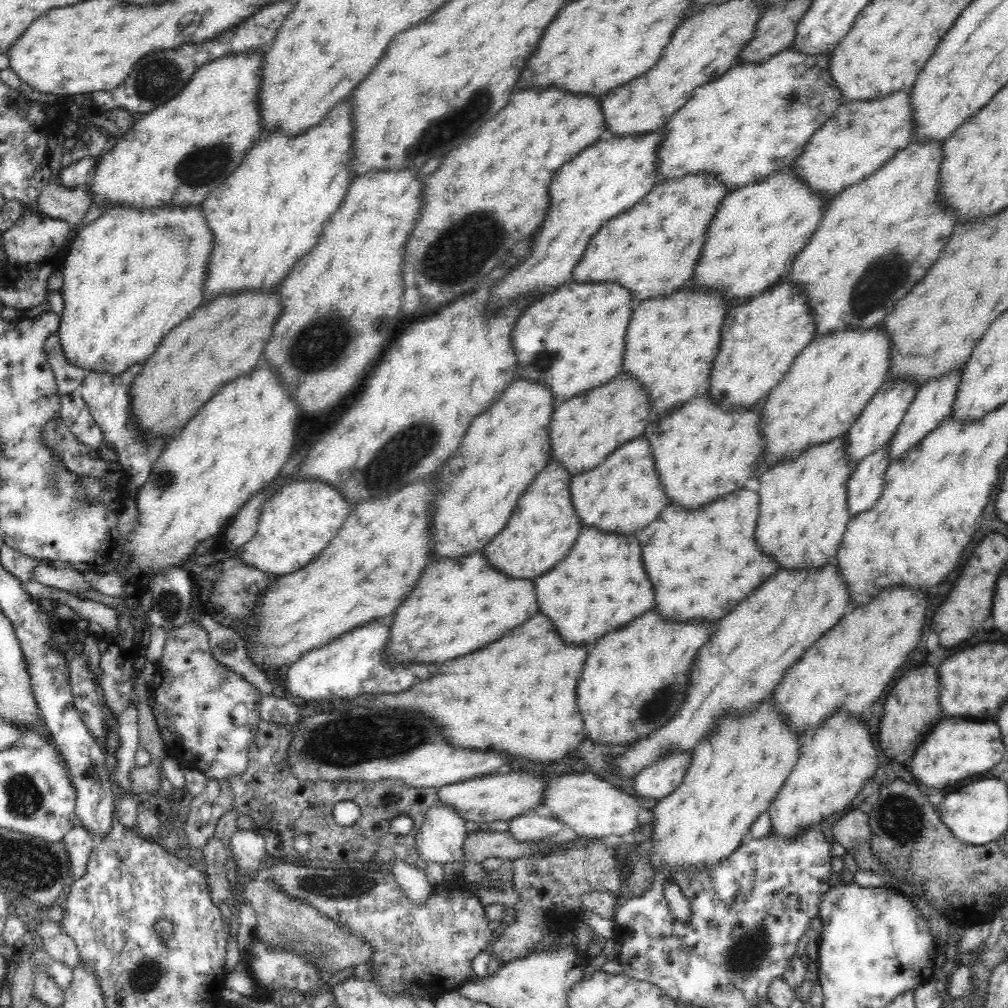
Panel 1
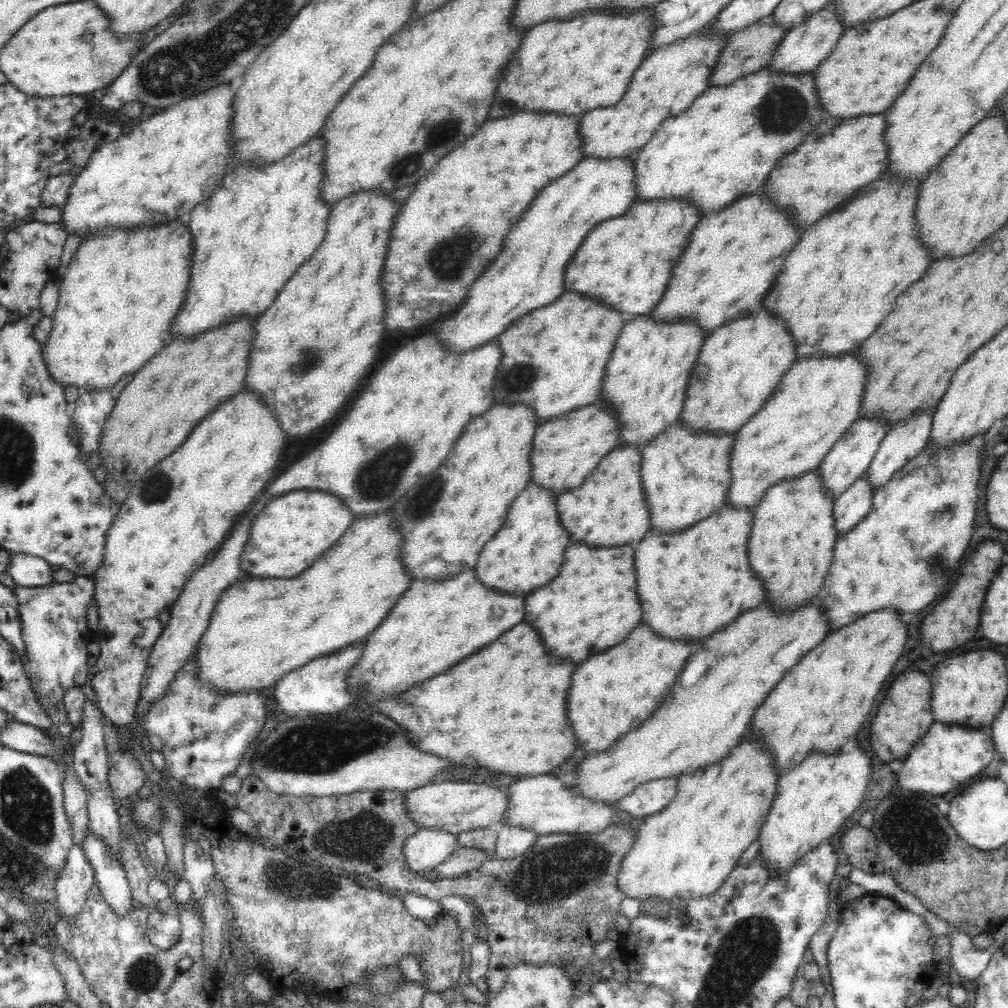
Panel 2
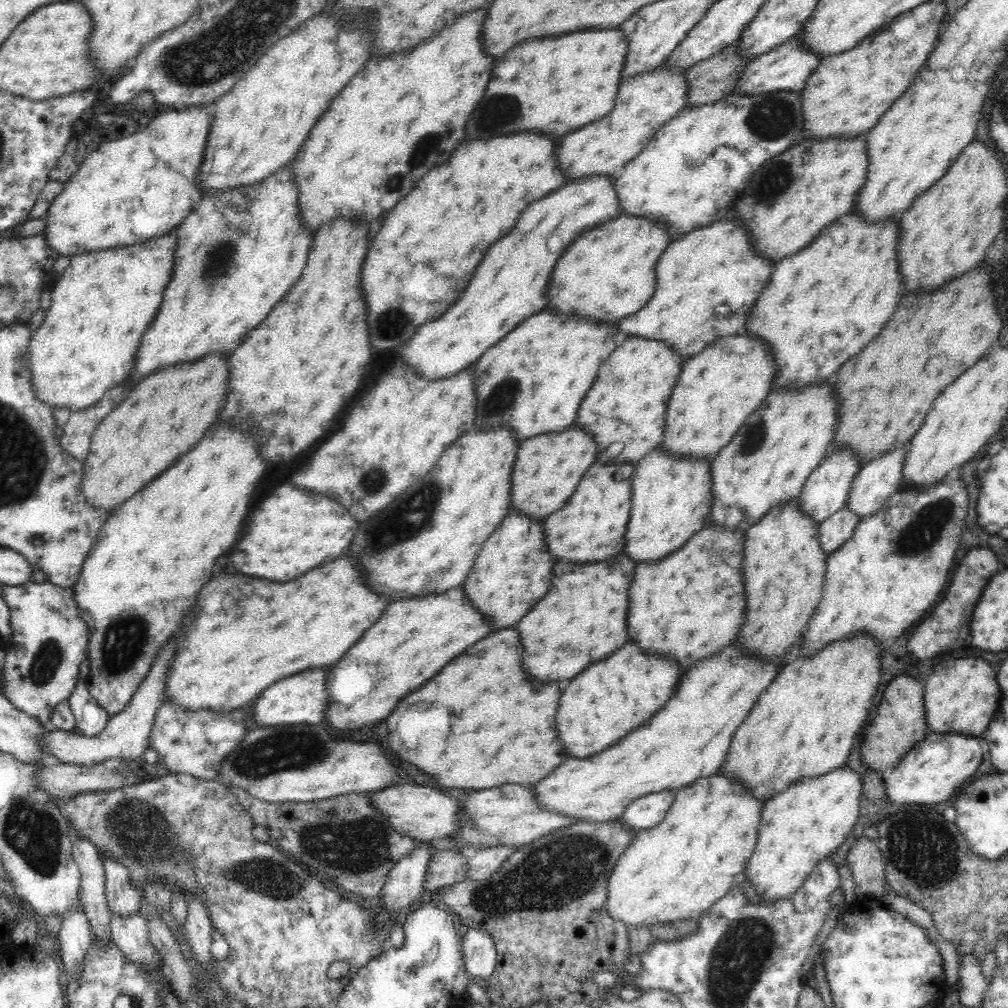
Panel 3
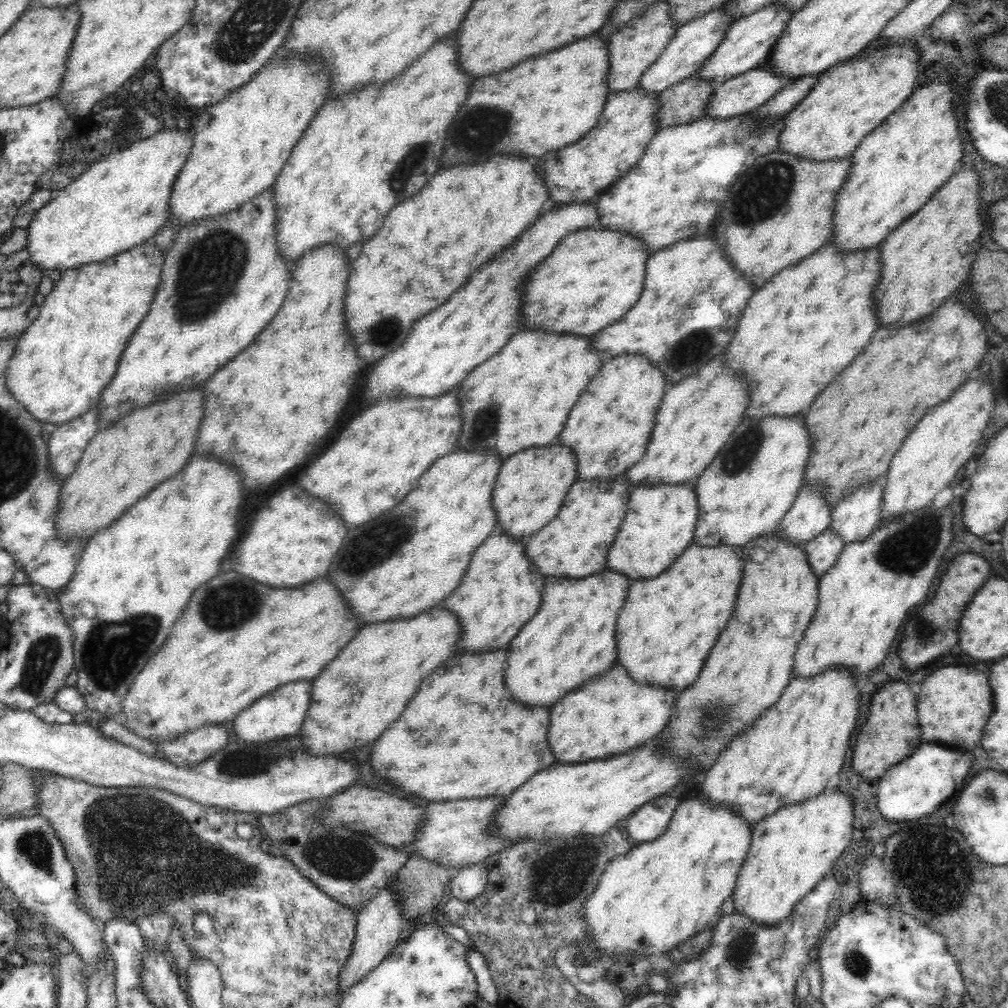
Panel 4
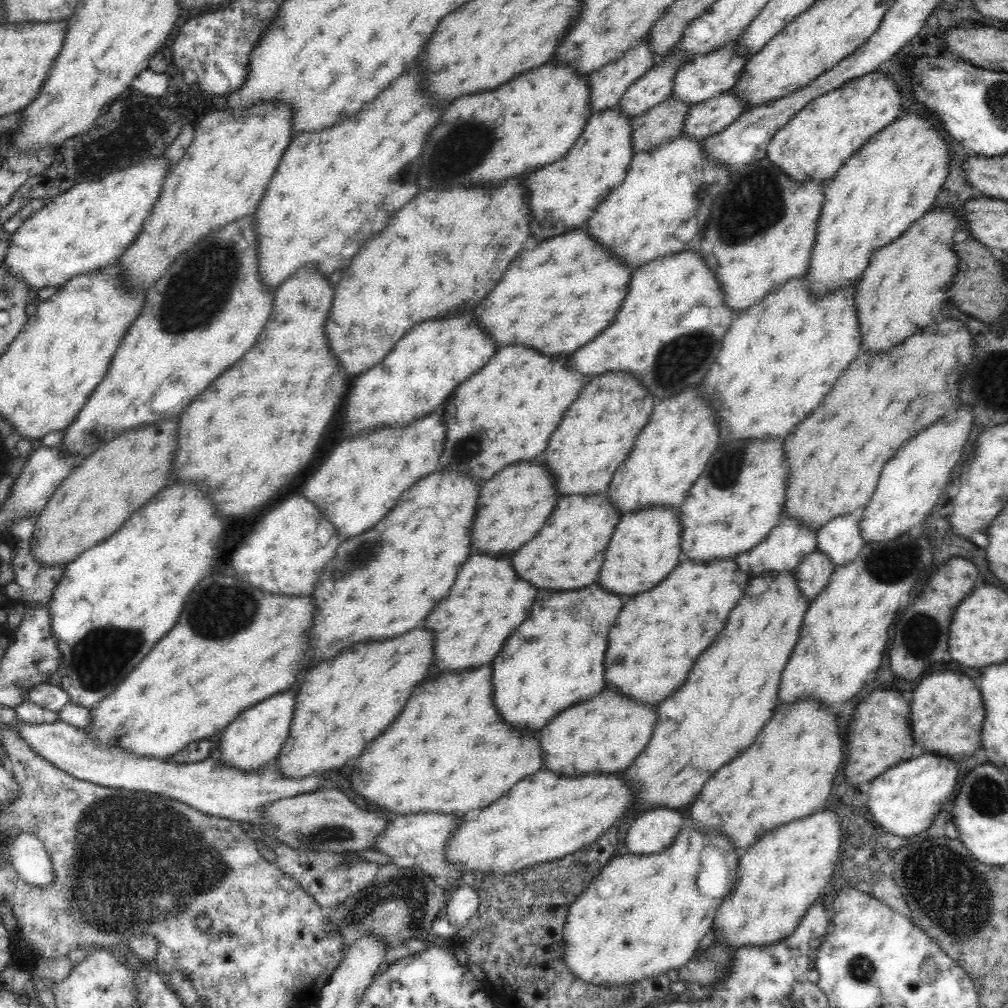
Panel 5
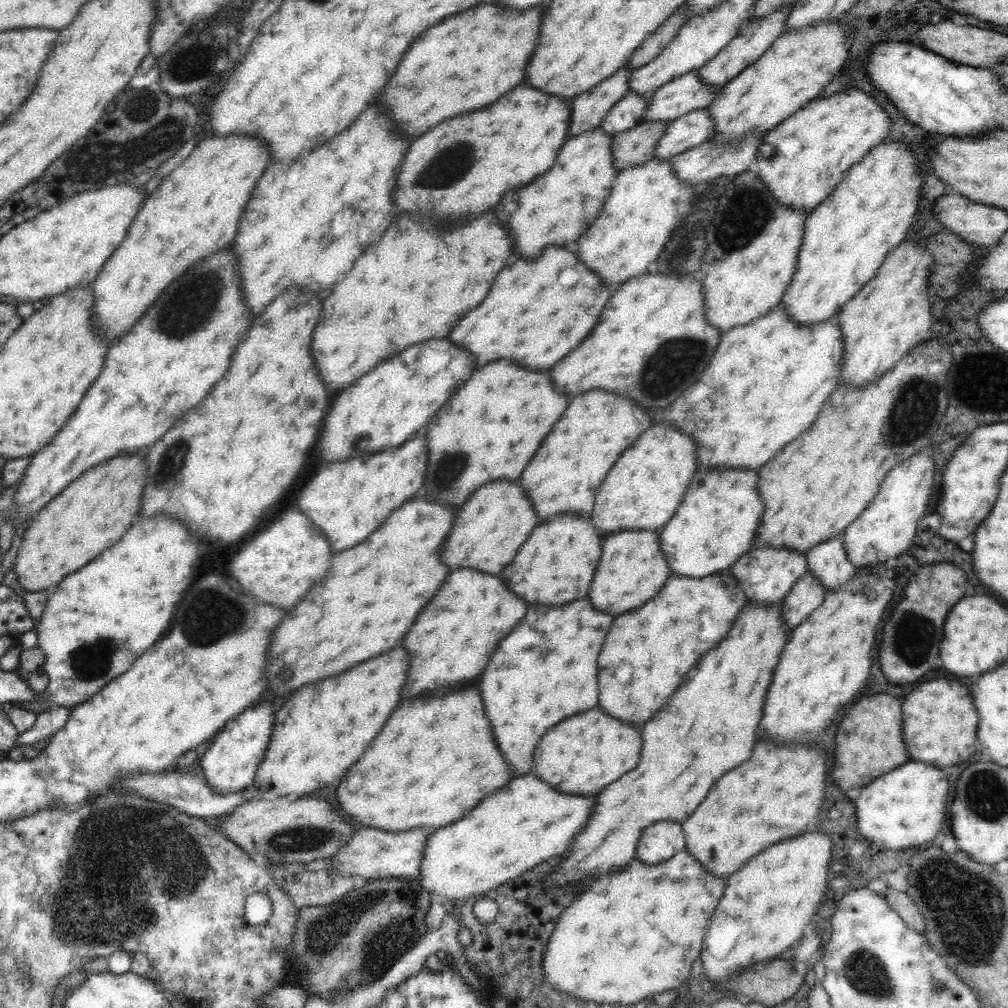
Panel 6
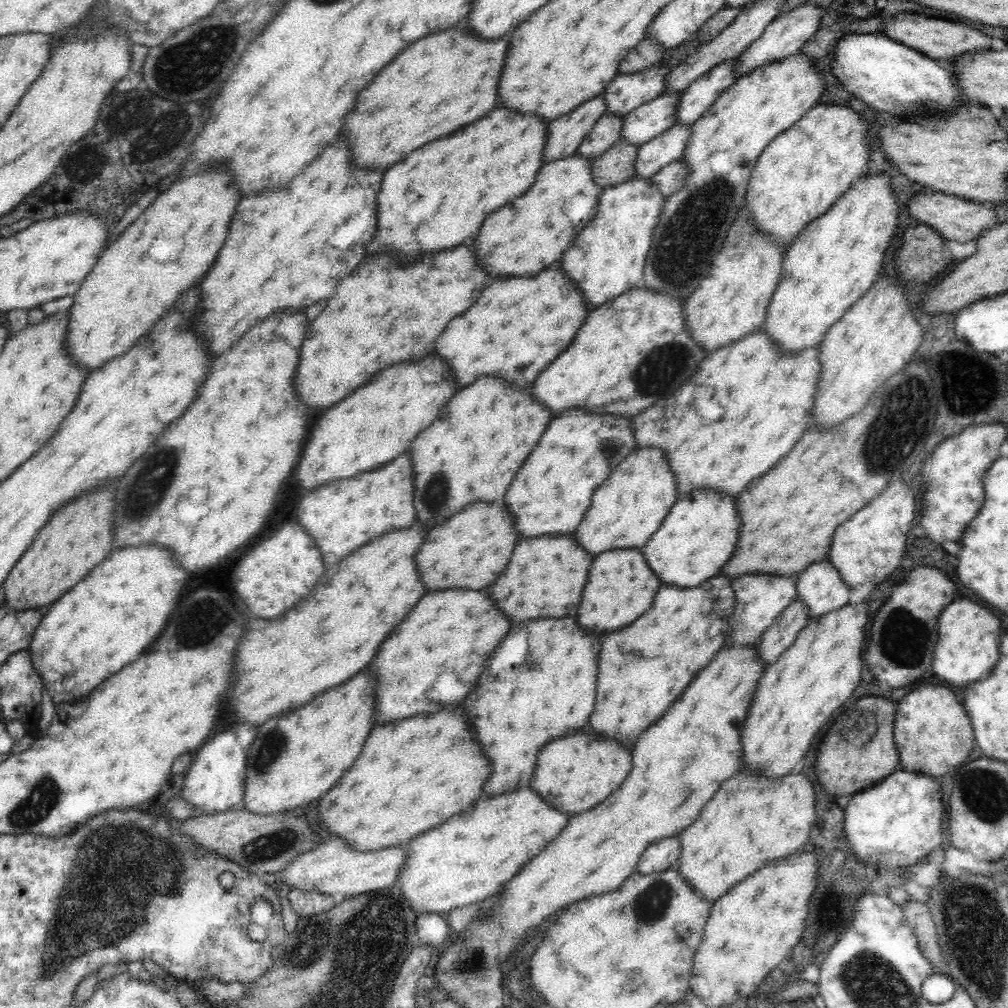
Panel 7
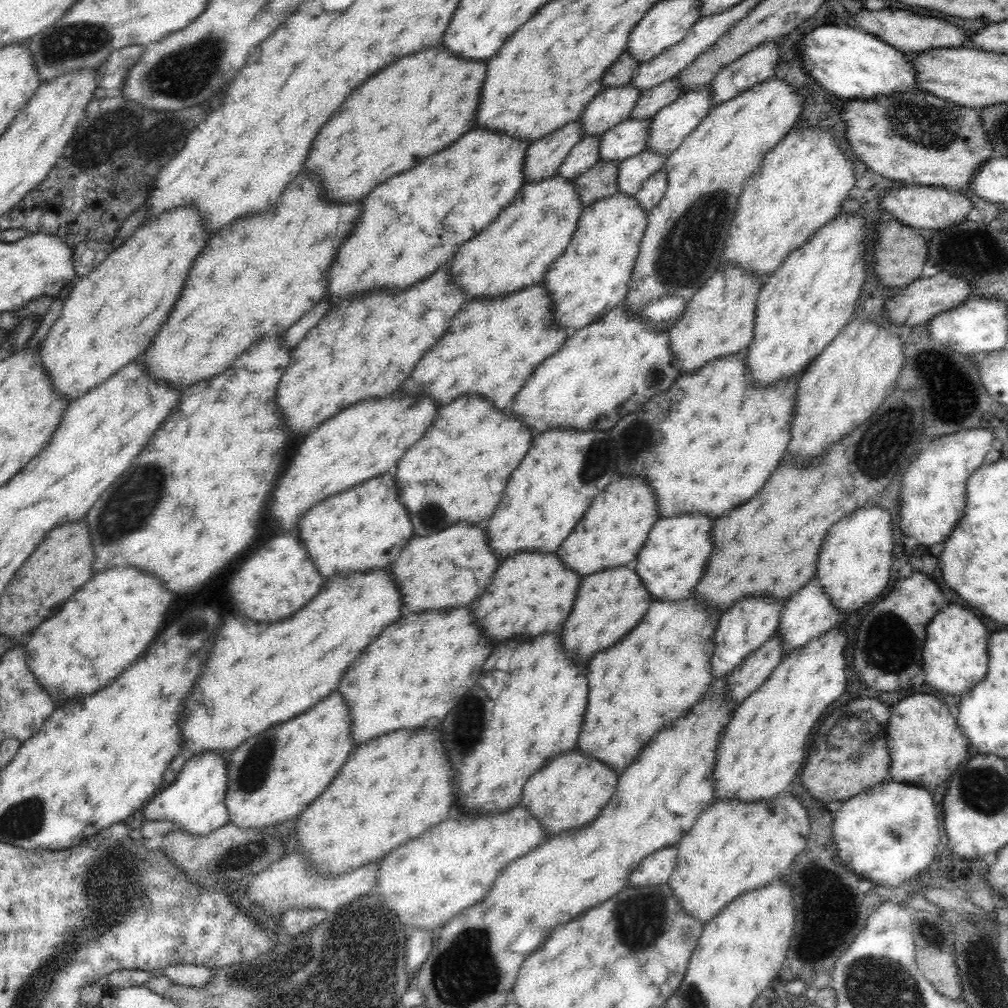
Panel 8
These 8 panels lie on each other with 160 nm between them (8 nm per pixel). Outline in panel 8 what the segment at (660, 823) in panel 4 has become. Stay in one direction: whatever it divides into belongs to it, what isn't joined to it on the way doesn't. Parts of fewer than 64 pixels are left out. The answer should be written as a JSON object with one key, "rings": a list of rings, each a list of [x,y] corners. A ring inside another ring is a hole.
{"rings":[[[664,848],[644,858],[644,861],[630,874],[628,886],[634,888],[648,888],[660,886],[669,882],[674,872],[678,848]]]}

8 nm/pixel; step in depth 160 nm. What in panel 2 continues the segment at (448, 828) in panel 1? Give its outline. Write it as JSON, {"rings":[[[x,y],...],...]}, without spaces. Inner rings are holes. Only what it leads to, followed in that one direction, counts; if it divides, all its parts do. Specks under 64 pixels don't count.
{"rings":[[[418,829],[403,849],[409,872],[424,876],[435,870],[457,848],[457,835],[438,829]]]}

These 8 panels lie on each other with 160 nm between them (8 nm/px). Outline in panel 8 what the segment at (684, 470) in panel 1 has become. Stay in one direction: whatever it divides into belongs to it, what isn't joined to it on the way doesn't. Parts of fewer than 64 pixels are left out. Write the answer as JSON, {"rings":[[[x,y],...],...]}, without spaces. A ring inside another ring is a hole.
{"rings":[[[614,568],[586,576],[580,582],[580,590],[576,594],[570,618],[564,622],[566,628],[562,628],[560,638],[564,650],[574,658],[582,658],[576,662],[586,664],[596,652],[620,642],[644,618],[650,602],[652,600],[648,598],[648,592],[642,587],[640,577],[636,576],[634,570]]]}

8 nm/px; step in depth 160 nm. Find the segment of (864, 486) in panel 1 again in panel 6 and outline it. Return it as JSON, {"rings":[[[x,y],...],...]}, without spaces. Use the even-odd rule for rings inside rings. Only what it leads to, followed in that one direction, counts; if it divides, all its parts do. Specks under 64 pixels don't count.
{"rings":[[[806,572],[798,580],[798,584],[792,586],[792,592],[788,592],[781,604],[782,623],[786,624],[788,630],[794,630],[816,607],[823,603],[824,599],[824,587],[818,583],[816,577],[812,577],[812,573]]]}

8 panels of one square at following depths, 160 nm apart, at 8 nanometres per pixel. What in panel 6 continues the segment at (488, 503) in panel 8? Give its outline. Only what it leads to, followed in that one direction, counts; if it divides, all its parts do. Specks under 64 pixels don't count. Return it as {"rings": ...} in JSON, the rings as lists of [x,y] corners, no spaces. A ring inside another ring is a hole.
{"rings":[[[498,360],[476,370],[472,378],[443,405],[423,430],[423,433],[426,432],[424,447],[428,448],[428,468],[424,470],[426,500],[448,504],[445,508],[456,510],[465,503],[464,500],[468,500],[472,492],[484,484],[498,480],[518,480],[536,448],[540,448],[544,436],[552,430],[556,420],[560,420],[566,406],[568,398],[554,390],[546,372],[530,372],[506,360]]]}

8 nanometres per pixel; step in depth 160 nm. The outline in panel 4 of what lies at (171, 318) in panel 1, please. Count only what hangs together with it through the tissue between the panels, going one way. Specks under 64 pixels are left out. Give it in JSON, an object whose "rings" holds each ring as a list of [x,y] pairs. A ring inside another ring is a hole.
{"rings":[[[149,241],[101,263],[80,265],[61,273],[51,292],[40,305],[39,314],[18,337],[13,356],[5,369],[6,389],[13,400],[41,424],[60,426],[96,406],[104,388],[116,373],[120,356],[132,333],[148,314],[164,254]]]}

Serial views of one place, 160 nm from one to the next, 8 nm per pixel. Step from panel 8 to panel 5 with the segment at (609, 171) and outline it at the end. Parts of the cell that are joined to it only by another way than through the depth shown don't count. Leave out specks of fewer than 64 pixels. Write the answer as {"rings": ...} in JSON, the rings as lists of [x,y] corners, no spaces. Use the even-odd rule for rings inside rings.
{"rings":[[[670,97],[632,119],[632,156],[662,148],[661,146],[680,137],[684,128],[684,116],[690,107],[688,103]]]}

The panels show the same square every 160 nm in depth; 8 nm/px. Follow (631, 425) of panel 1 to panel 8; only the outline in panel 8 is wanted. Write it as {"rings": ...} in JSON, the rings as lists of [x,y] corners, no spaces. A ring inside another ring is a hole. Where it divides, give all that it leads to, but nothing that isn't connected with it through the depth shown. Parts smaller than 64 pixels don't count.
{"rings":[[[462,522],[440,534],[412,538],[390,568],[402,594],[402,616],[434,612],[434,606],[436,610],[468,606],[476,596],[480,596],[480,592],[484,592],[498,566],[498,558],[492,554],[488,538],[478,526]]]}

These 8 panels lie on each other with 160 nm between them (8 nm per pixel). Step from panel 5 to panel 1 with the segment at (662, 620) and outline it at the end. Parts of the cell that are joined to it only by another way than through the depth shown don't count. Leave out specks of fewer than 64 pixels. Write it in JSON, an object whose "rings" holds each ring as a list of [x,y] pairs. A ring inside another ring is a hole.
{"rings":[[[743,487],[696,512],[688,512],[680,505],[668,504],[664,507],[664,512],[660,513],[658,520],[653,520],[648,528],[644,528],[644,532],[638,532],[644,570],[654,588],[656,610],[666,620],[672,622],[720,620],[778,572],[776,562],[762,554],[754,542],[758,508],[759,495],[755,487]]]}

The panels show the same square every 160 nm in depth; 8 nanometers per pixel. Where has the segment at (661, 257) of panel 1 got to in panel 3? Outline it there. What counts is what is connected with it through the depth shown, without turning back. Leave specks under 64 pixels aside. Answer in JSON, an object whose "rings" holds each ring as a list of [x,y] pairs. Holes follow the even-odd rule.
{"rings":[[[619,215],[576,237],[558,258],[548,284],[548,310],[612,322],[638,312],[654,292],[656,260],[674,240],[666,226]]]}

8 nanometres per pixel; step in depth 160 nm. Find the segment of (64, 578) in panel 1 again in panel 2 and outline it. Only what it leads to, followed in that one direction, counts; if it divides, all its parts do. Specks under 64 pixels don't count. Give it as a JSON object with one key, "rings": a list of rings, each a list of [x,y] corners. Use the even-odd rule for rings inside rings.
{"rings":[[[8,551],[6,573],[12,577],[15,586],[46,586],[53,582],[54,571],[55,568],[40,557]]]}

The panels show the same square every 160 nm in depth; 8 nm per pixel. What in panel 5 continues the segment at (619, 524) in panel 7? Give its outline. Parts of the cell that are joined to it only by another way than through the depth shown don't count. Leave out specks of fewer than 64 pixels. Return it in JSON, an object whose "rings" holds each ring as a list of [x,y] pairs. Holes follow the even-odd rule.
{"rings":[[[696,386],[688,388],[686,392],[670,398],[670,400],[662,400],[654,408],[646,427],[636,436],[634,446],[626,454],[622,464],[612,474],[605,493],[608,503],[612,507],[616,507],[620,516],[652,507],[668,507],[678,513],[688,492],[692,489],[692,485],[701,475],[712,453],[719,449],[719,445],[717,418],[712,413],[712,407],[708,405],[708,401],[704,401],[700,397]]]}

